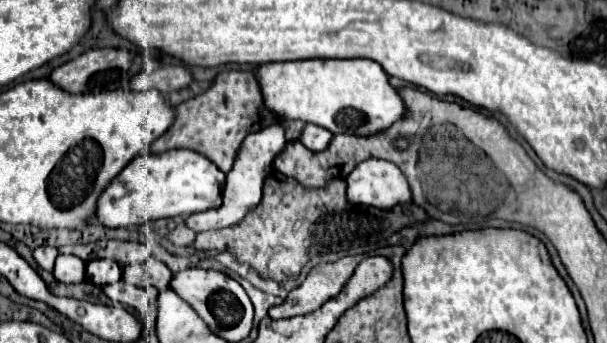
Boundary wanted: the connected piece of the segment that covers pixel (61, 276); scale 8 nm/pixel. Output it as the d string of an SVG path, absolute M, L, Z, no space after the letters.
M60 254L54 264L54 276L58 282L66 282L66 284L82 282L84 280L84 260L80 260L78 256Z

